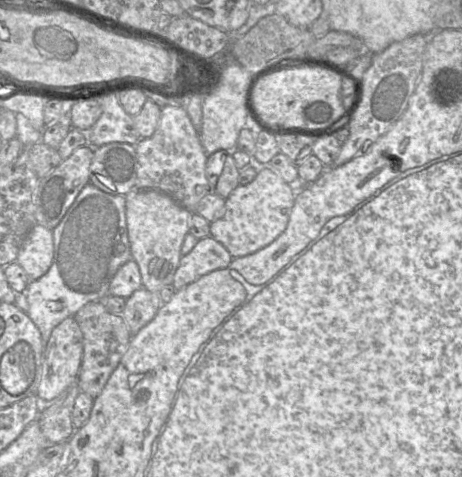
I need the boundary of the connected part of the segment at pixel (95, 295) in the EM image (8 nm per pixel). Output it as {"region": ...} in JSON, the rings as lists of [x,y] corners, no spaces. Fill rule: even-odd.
{"region":[[[91,182],[87,183],[53,229],[53,239],[54,257],[49,270],[40,278],[30,280],[26,289],[28,316],[42,336],[41,375],[44,351],[54,327],[64,319],[74,317],[84,305],[108,296],[111,279],[124,263],[132,259],[125,196],[108,194]],[[51,301],[59,301],[61,309],[51,310]]]}

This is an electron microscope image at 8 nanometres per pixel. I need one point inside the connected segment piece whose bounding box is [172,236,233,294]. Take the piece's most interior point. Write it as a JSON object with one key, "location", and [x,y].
{"location":[208,255]}

